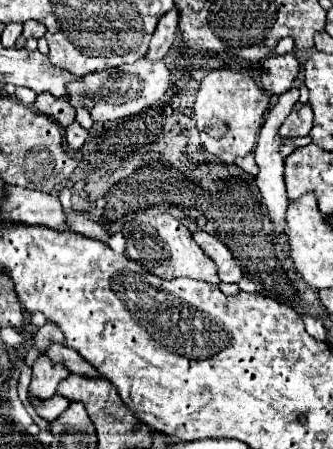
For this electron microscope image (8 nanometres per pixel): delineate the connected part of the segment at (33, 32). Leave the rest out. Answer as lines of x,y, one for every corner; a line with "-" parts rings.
29,20
23,24
23,36
25,38
41,38
45,32
47,32
47,28
37,20

